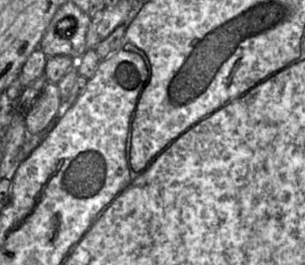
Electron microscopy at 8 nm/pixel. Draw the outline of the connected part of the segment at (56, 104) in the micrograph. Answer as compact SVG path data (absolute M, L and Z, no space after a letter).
M47 82L38 99L25 114L29 135L37 135L53 125L62 111L62 102L56 84Z

